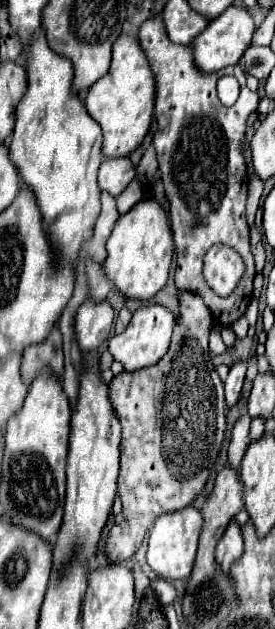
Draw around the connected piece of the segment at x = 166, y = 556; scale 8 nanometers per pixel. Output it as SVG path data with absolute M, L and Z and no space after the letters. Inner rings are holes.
M185 507L181 511L161 515L149 535L149 547L147 547L147 563L149 567L163 579L189 579L195 563L197 553L197 541L203 529L203 517L195 507Z

